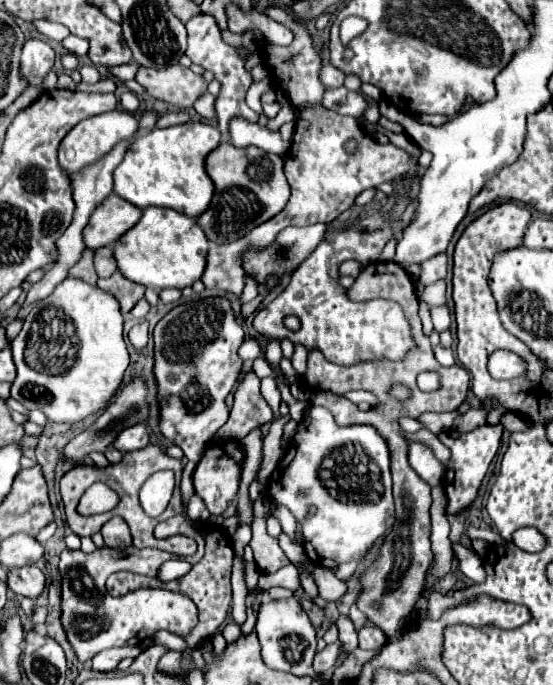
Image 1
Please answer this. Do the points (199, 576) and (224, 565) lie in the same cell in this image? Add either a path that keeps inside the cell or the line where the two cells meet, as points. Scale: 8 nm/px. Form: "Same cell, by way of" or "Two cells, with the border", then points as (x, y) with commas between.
Same cell, by way of (203, 568)

